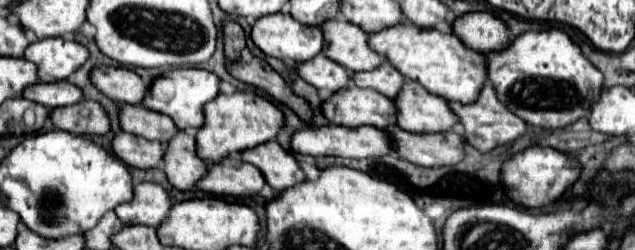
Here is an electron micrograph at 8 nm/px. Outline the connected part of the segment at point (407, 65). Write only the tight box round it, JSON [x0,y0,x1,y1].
[370,24,488,104]

